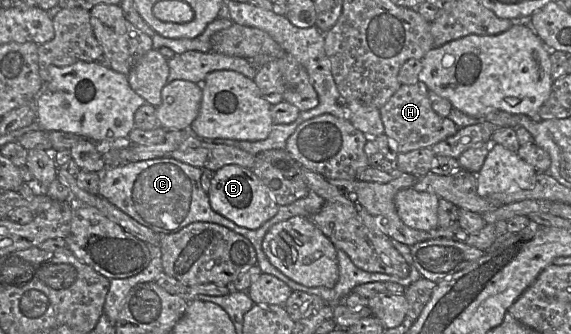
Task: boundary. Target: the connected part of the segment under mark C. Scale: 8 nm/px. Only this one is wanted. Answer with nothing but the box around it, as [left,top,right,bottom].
[98,157,420,304]

